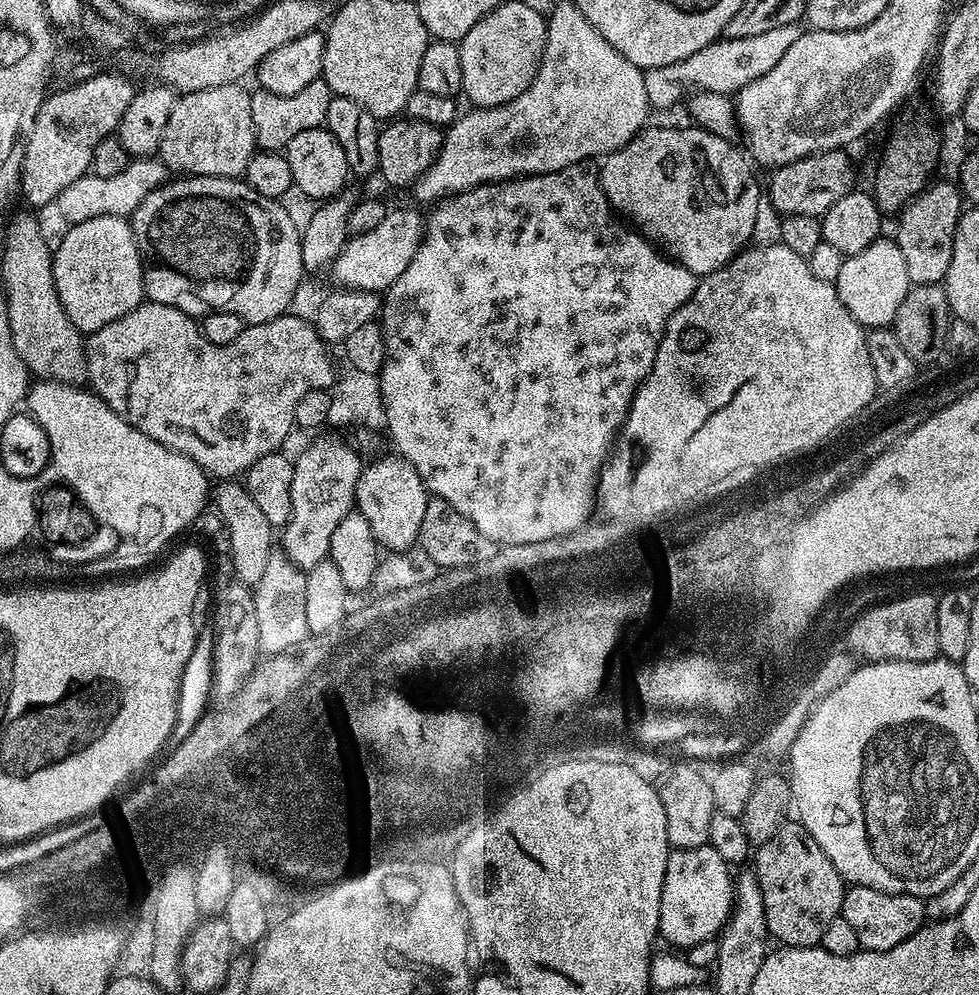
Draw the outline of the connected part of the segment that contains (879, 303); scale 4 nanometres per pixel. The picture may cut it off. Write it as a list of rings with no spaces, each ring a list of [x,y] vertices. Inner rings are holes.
[[[895,239],[875,240],[866,246],[866,250],[858,250],[858,254],[846,256],[842,268],[838,270],[834,287],[842,306],[846,306],[846,310],[850,310],[853,318],[865,329],[891,326],[894,314],[898,314],[898,306],[902,306],[902,298],[906,298],[910,287],[906,260],[902,258],[902,250]]]

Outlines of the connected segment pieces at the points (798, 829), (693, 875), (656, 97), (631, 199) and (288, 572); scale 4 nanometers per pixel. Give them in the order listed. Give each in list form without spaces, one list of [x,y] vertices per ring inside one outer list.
[[[789,822],[754,852],[756,881],[762,890],[766,926],[773,941],[790,948],[814,948],[819,945],[822,930],[840,915],[846,882],[826,858],[822,846],[799,822]]]
[[[708,843],[701,848],[677,848],[669,851],[662,882],[659,939],[676,950],[698,946],[698,942],[716,940],[732,912],[734,876],[730,865]]]
[[[791,24],[778,30],[766,30],[766,34],[758,34],[754,38],[721,38],[716,43],[698,50],[698,54],[690,54],[690,58],[682,62],[649,68],[644,72],[644,89],[649,105],[653,109],[671,109],[675,100],[683,101],[692,89],[723,94],[739,93],[741,88],[766,74],[766,70],[774,70],[774,66],[778,66],[778,58],[782,58],[782,54],[786,54],[786,50],[790,50],[790,46],[798,42],[801,31],[800,24]]]
[[[695,126],[652,127],[645,127],[626,146],[603,157],[601,164],[604,165],[598,168],[600,189],[613,209],[644,239],[651,240],[677,264],[703,278],[729,264],[751,241],[762,184],[748,169],[745,153],[732,148],[736,147],[733,141],[723,140]]]
[[[273,551],[268,565],[254,586],[260,649],[267,655],[293,650],[310,634],[306,622],[306,574],[295,570],[293,562],[283,551]]]

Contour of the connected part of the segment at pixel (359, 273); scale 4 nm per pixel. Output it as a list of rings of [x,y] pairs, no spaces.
[[[393,207],[386,214],[386,218],[382,218],[382,223],[374,226],[374,230],[369,230],[367,234],[358,234],[346,241],[344,249],[330,269],[332,280],[336,283],[333,285],[358,292],[387,292],[398,274],[402,274],[402,270],[410,266],[410,258],[418,254],[418,246],[424,241],[425,223],[425,217],[419,216],[414,209]]]

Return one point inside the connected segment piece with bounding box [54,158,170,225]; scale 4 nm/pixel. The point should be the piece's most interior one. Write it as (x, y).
(91, 197)

